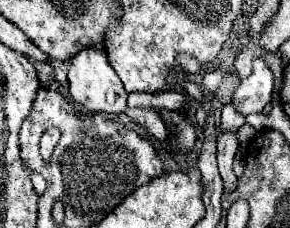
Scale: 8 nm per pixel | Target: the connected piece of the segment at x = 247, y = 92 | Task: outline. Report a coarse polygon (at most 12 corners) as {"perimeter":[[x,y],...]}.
{"perimeter":[[253,62],[233,104],[241,114],[261,112],[271,102],[273,72]]}

